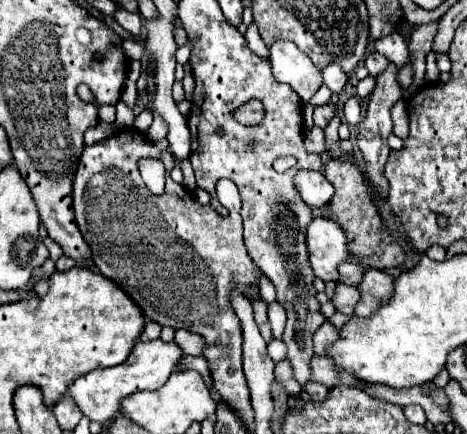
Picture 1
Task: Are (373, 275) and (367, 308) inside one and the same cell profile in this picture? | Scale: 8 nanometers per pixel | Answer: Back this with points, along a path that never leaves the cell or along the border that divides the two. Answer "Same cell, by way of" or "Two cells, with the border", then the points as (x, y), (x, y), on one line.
Same cell, by way of (367, 291)

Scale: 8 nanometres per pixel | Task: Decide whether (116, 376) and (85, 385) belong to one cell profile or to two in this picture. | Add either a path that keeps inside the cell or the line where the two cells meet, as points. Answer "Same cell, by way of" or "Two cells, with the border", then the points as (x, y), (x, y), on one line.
Same cell, by way of (101, 384)

